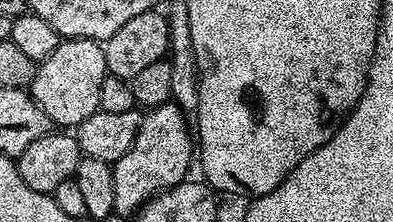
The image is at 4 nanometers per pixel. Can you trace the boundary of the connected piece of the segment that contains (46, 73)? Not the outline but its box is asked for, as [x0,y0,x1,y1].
[31,38,106,128]

